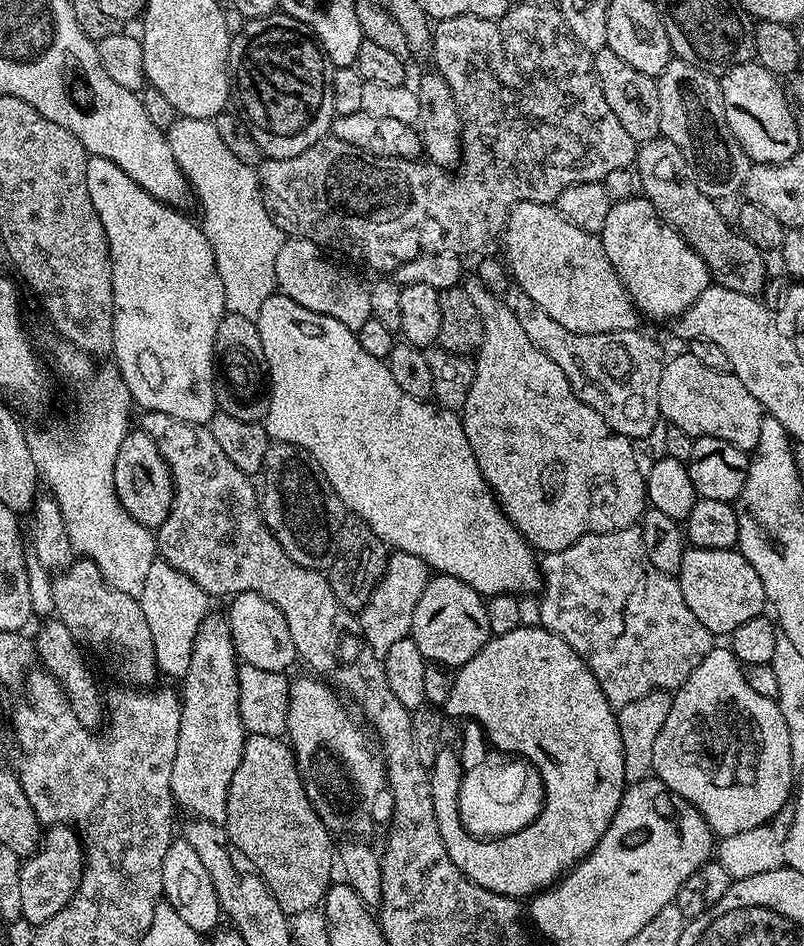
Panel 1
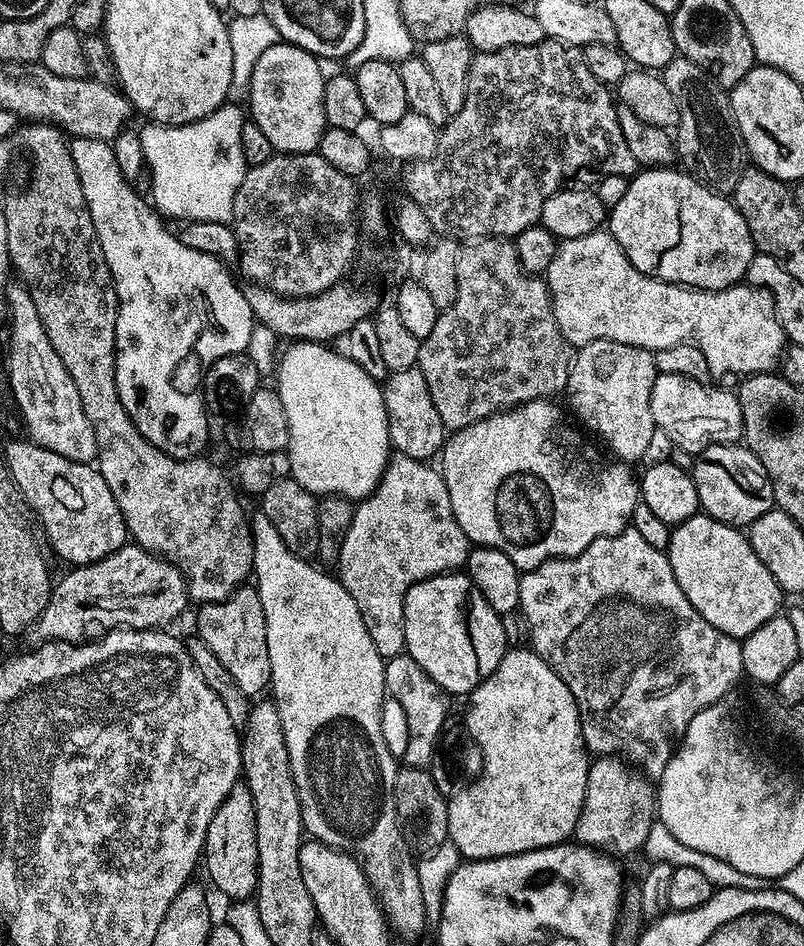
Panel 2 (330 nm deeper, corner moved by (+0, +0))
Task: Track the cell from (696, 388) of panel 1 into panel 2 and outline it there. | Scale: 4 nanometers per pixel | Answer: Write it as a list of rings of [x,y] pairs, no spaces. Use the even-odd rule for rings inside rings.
[[[678,374],[657,375],[650,394],[650,410],[657,429],[665,432],[675,447],[699,454],[715,444],[735,444],[743,437],[742,410],[737,393],[712,387],[711,383],[694,382]]]

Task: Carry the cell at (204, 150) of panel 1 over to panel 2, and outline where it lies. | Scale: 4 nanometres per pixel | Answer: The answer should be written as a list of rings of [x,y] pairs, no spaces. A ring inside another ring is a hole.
[[[225,102],[221,108],[214,110],[206,118],[189,124],[169,126],[148,122],[145,123],[144,129],[139,129],[138,135],[145,154],[144,162],[147,171],[150,174],[152,171],[150,200],[165,217],[173,216],[176,222],[201,220],[228,224],[231,221],[234,198],[238,194],[238,186],[242,186],[242,178],[246,171],[242,154],[242,126],[246,123],[246,112],[243,107],[240,109],[240,106],[236,102]]]

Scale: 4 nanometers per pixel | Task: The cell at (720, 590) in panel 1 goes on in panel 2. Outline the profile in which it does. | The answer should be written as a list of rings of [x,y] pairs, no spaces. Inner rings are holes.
[[[697,514],[672,528],[666,551],[674,578],[678,578],[682,594],[690,598],[690,606],[710,626],[722,630],[722,634],[737,638],[749,636],[781,611],[778,582],[766,570],[762,558],[754,554],[752,543],[739,527],[723,524],[707,514]]]

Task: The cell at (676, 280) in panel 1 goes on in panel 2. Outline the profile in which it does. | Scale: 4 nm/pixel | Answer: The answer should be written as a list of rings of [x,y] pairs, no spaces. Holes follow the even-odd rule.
[[[652,166],[637,171],[628,181],[628,189],[618,206],[610,210],[606,220],[607,231],[622,246],[626,258],[644,276],[654,276],[667,284],[682,284],[685,288],[720,292],[739,285],[747,277],[756,245],[746,226],[746,218],[736,209],[727,195],[713,192],[687,171],[675,172],[672,166]]]

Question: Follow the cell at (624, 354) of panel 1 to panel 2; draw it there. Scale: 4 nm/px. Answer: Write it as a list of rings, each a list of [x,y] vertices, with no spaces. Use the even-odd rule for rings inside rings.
[[[595,340],[575,353],[568,369],[566,397],[572,412],[592,432],[608,443],[620,462],[640,460],[658,429],[650,410],[650,394],[657,378],[652,352],[613,340]]]

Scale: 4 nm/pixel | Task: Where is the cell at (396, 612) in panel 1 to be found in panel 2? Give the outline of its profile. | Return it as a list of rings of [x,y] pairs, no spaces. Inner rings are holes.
[[[402,455],[389,459],[388,467],[376,489],[363,498],[365,500],[361,504],[359,502],[355,505],[353,521],[350,522],[344,539],[338,544],[338,579],[357,603],[365,620],[366,630],[374,642],[374,650],[378,650],[381,658],[399,656],[405,651],[404,603],[410,586],[428,580],[431,576],[442,576],[446,572],[463,569],[468,563],[470,541],[466,534],[462,534],[458,518],[454,518],[454,506],[450,506],[450,494],[446,490],[444,477],[431,463]]]

